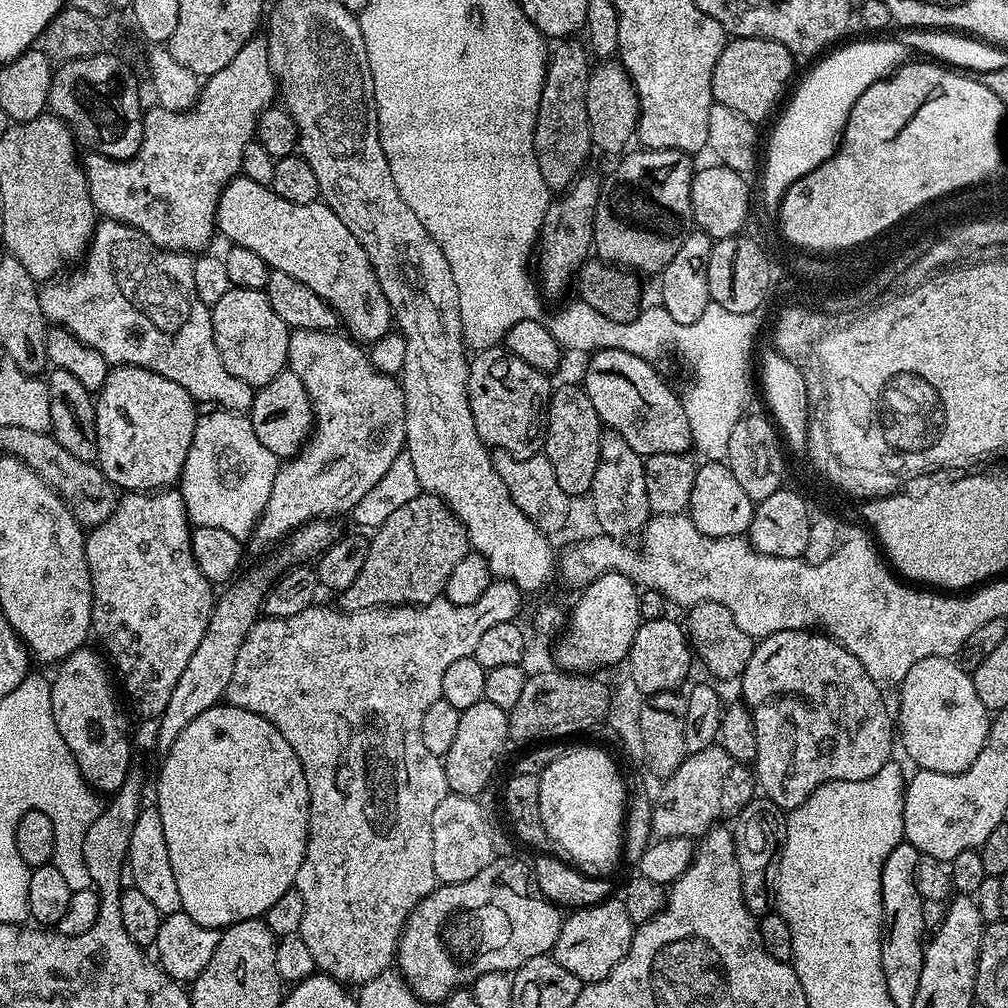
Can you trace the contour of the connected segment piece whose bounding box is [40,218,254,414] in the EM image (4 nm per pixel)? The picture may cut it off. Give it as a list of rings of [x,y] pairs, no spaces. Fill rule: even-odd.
[[[101,219],[92,231],[86,259],[79,265],[81,268],[69,280],[56,278],[40,288],[42,314],[49,325],[65,328],[78,338],[78,342],[98,350],[109,365],[129,364],[145,368],[154,374],[162,374],[162,378],[170,378],[170,382],[178,382],[178,386],[201,405],[247,413],[252,407],[254,390],[222,366],[222,354],[214,342],[211,307],[204,304],[202,298],[198,298],[198,290],[194,290],[192,261],[193,257],[187,252],[159,248],[134,226]]]

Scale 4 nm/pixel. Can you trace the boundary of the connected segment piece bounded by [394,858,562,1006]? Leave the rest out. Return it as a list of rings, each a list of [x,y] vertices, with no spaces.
[[[496,858],[491,868],[482,870],[474,878],[457,884],[440,884],[410,914],[394,957],[395,967],[408,981],[411,989],[421,1000],[436,1006],[447,999],[456,989],[471,986],[482,974],[487,972],[515,973],[530,958],[538,958],[551,953],[558,942],[562,912],[557,905],[539,895],[527,896],[524,892],[515,892],[508,884],[499,884],[492,875],[504,872],[509,861]]]

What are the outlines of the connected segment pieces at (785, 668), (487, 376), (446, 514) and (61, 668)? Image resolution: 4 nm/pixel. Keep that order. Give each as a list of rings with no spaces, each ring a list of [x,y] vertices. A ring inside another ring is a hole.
[[[782,630],[763,637],[753,647],[750,662],[746,662],[746,670],[738,678],[739,684],[740,692],[744,695],[741,696],[742,703],[748,707],[754,718],[754,734],[758,738],[754,776],[758,781],[759,791],[761,788],[764,791],[761,793],[767,799],[773,800],[782,809],[791,810],[802,806],[802,802],[806,802],[806,798],[810,798],[810,794],[814,794],[814,790],[818,790],[818,786],[822,786],[826,782],[870,778],[874,774],[878,774],[878,770],[882,770],[882,766],[886,766],[893,759],[892,732],[894,736],[894,718],[890,714],[886,714],[886,706],[882,706],[881,685],[876,684],[874,678],[870,678],[870,674],[866,674],[866,666],[862,666],[862,662],[858,662],[858,658],[854,654],[850,654],[850,650],[846,650],[827,634],[821,634],[816,630],[805,630],[803,632]]]
[[[500,346],[477,351],[471,357],[468,366],[470,414],[474,414],[474,426],[489,449],[509,452],[523,460],[541,455],[544,434],[548,431],[548,403],[554,391],[554,384],[548,380],[551,379],[545,373],[534,370],[534,366],[526,366],[522,358]]]
[[[421,494],[399,507],[390,518],[386,519],[386,522],[382,522],[380,527],[371,533],[366,562],[358,573],[358,578],[354,578],[354,583],[342,593],[343,607],[349,612],[361,612],[364,608],[381,606],[402,604],[423,606],[429,604],[431,600],[441,599],[446,578],[450,578],[454,566],[458,566],[458,562],[466,558],[469,550],[466,530],[458,517],[449,510],[448,505],[436,496]]]
[[[79,648],[60,661],[55,669],[56,676],[51,677],[52,709],[54,722],[58,722],[58,734],[66,738],[66,746],[70,746],[84,781],[97,793],[111,794],[120,789],[130,770],[132,744],[128,741],[128,720],[120,709],[121,697],[110,675],[109,665],[105,657],[93,648]]]

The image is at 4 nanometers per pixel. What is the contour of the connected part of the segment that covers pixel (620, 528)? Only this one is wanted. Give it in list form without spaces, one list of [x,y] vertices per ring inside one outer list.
[[[605,431],[600,443],[598,470],[594,470],[594,482],[590,493],[592,512],[596,524],[603,535],[615,540],[631,541],[631,536],[639,537],[643,533],[649,519],[648,491],[646,490],[645,457],[630,450],[626,438],[616,432]]]

